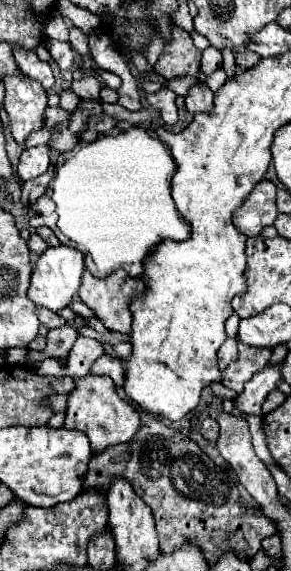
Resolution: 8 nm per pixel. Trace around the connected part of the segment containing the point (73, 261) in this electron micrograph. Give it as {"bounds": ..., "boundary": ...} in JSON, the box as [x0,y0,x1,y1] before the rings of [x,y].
{"bounds":[29,245,83,311],"boundary":[[[59,245],[59,247],[47,247],[37,263],[35,263],[35,269],[31,273],[31,285],[29,285],[29,299],[37,305],[37,307],[45,307],[45,309],[51,309],[51,311],[59,311],[63,307],[67,307],[73,299],[73,295],[79,291],[79,285],[81,285],[81,273],[83,273],[83,253],[79,253],[77,249],[73,247],[65,247],[65,245]]]}

